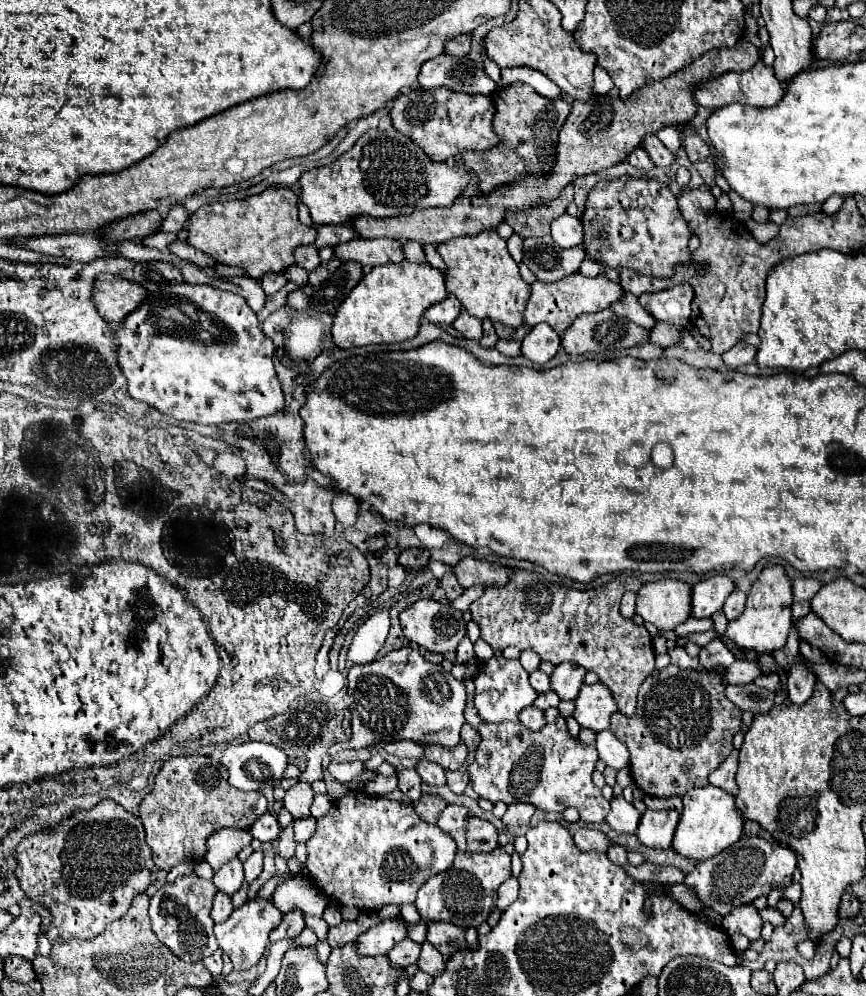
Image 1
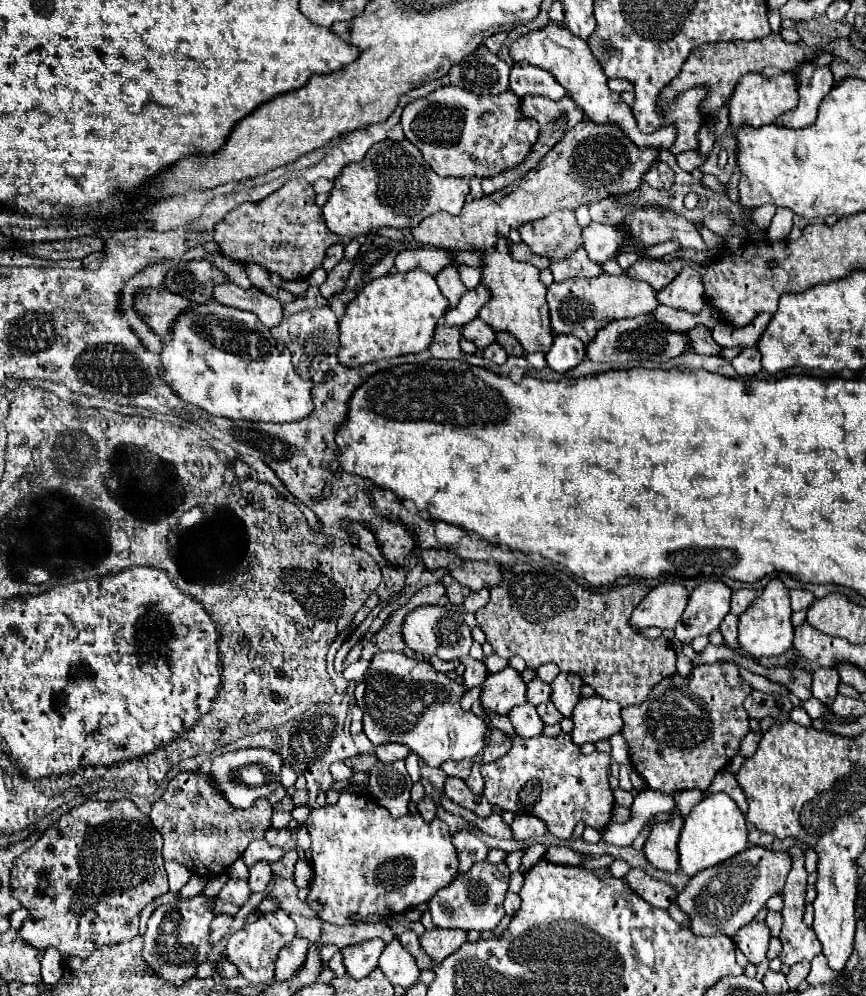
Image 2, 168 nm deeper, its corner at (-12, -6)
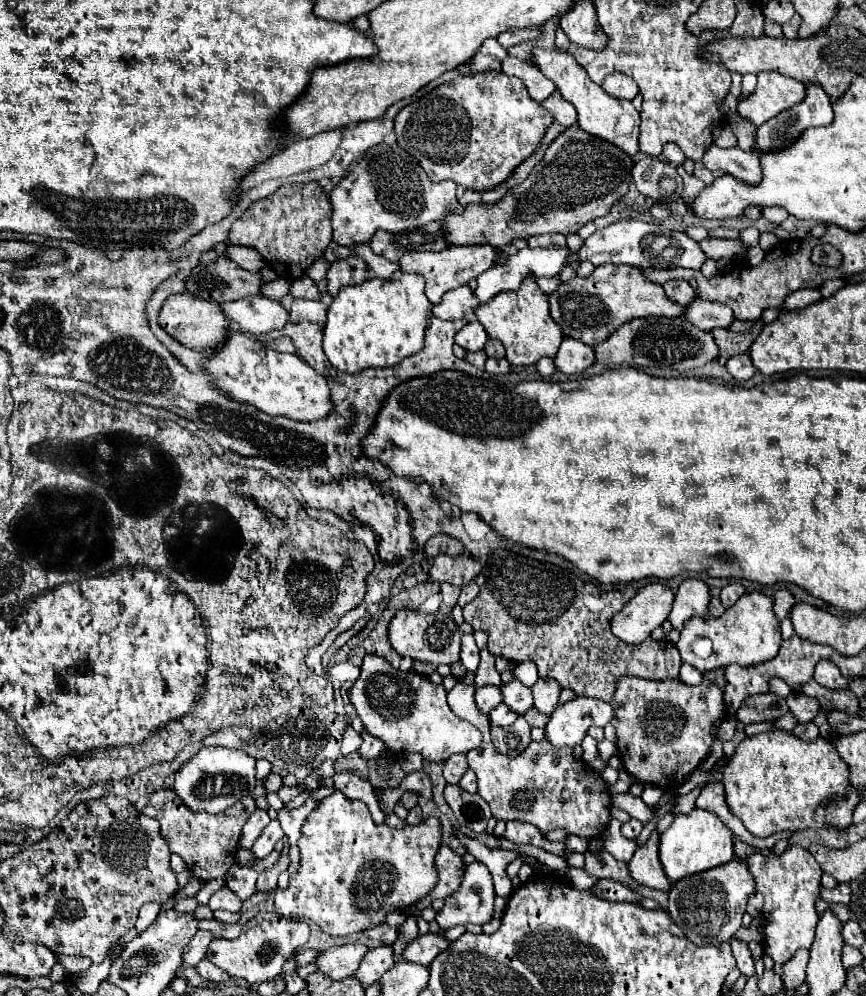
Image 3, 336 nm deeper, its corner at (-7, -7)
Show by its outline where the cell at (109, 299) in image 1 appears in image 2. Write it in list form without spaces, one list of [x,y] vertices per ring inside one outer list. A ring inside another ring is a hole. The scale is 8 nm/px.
[[[146,289],[146,293],[136,295],[136,309],[154,333],[164,339],[170,335],[176,317],[190,309],[190,303],[168,289]]]

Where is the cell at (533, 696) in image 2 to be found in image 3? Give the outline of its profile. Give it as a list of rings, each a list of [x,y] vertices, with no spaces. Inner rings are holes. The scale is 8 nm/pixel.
[[[513,680],[509,684],[501,686],[503,690],[503,702],[517,714],[525,714],[531,706],[533,706],[533,696],[531,696],[531,688],[527,688],[525,684],[521,684],[519,680]]]

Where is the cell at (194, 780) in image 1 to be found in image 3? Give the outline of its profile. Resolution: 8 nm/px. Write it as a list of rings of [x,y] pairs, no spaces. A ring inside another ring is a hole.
[[[161,788],[151,794],[149,804],[143,808],[143,814],[149,818],[157,818],[161,824],[161,838],[167,842],[171,854],[179,854],[191,876],[201,882],[211,882],[223,878],[227,874],[227,862],[233,864],[235,852],[239,850],[239,838],[243,824],[257,810],[257,804],[251,796],[239,800],[233,808],[227,808],[223,814],[207,814],[193,812],[189,806],[183,806],[181,798],[173,792],[173,788]]]

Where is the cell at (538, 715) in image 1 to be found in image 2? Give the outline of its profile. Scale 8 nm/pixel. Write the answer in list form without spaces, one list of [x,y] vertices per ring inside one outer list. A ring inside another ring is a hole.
[[[530,703],[516,705],[516,709],[508,713],[508,719],[512,721],[512,727],[516,729],[516,733],[520,733],[520,737],[536,737],[542,733],[542,727],[544,727],[544,723],[536,713],[536,707]]]

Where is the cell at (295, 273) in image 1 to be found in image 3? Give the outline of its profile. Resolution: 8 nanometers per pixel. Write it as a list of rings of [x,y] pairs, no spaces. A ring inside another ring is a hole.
[[[319,258],[319,260],[315,260],[315,262],[311,264],[311,268],[307,270],[307,276],[309,276],[313,282],[321,282],[321,280],[325,278],[325,274],[327,274],[327,268],[329,268],[329,264],[325,262],[325,258]]]

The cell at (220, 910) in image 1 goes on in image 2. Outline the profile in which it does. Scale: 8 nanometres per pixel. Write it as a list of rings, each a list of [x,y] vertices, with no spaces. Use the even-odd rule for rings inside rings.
[[[216,915],[214,921],[212,921],[212,925],[210,925],[210,939],[208,939],[208,941],[216,943],[216,941],[220,941],[224,935],[228,935],[232,921],[234,921],[234,919],[232,919],[230,915]]]

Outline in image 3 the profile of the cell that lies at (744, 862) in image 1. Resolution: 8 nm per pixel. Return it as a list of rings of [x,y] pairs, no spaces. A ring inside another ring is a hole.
[[[733,858],[715,870],[693,874],[675,882],[669,890],[669,914],[683,934],[693,944],[719,944],[729,942],[741,928],[741,918],[747,908],[747,898],[755,894],[755,878],[745,860]]]

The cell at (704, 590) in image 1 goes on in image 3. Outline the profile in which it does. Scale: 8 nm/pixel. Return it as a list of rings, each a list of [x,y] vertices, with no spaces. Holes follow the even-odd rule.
[[[683,580],[679,590],[675,592],[673,610],[669,614],[669,622],[675,630],[683,630],[685,622],[691,618],[705,618],[709,614],[711,590],[703,580]]]

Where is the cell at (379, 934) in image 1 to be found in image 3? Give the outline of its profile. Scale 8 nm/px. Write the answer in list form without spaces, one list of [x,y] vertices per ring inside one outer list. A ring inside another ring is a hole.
[[[359,942],[329,948],[317,958],[319,972],[327,974],[333,980],[343,980],[347,976],[353,976],[355,970],[359,968],[361,960],[365,958],[367,950],[369,948],[365,944],[359,944]]]

